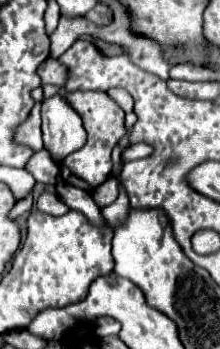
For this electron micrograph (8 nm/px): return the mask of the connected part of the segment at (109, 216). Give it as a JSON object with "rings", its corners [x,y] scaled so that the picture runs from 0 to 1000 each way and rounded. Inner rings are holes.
{"rings":[[[545,533],[545,562],[536,562],[536,573],[527,573],[518,585],[500,585],[500,590],[473,590],[473,596],[464,596],[464,619],[473,619],[482,636],[518,653],[518,642],[555,636],[555,625],[564,625],[564,613],[582,613],[582,602],[591,602],[582,556],[573,556],[564,539]]]}

